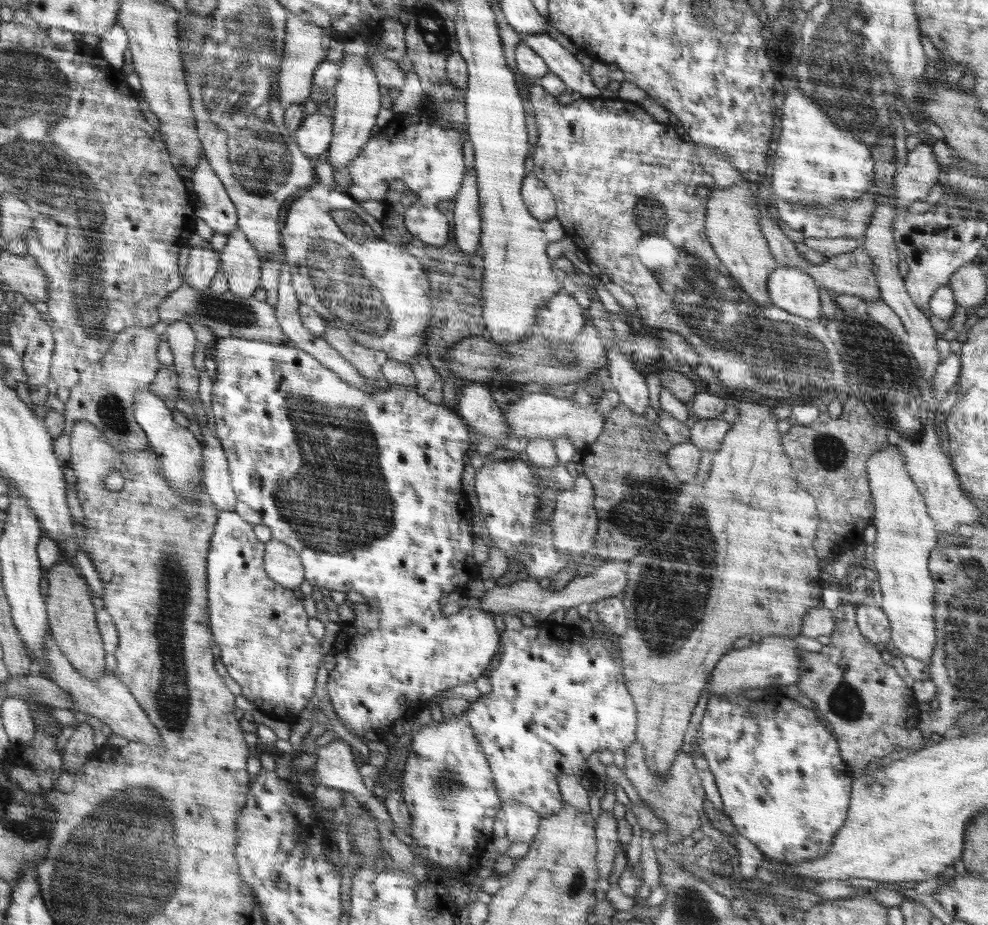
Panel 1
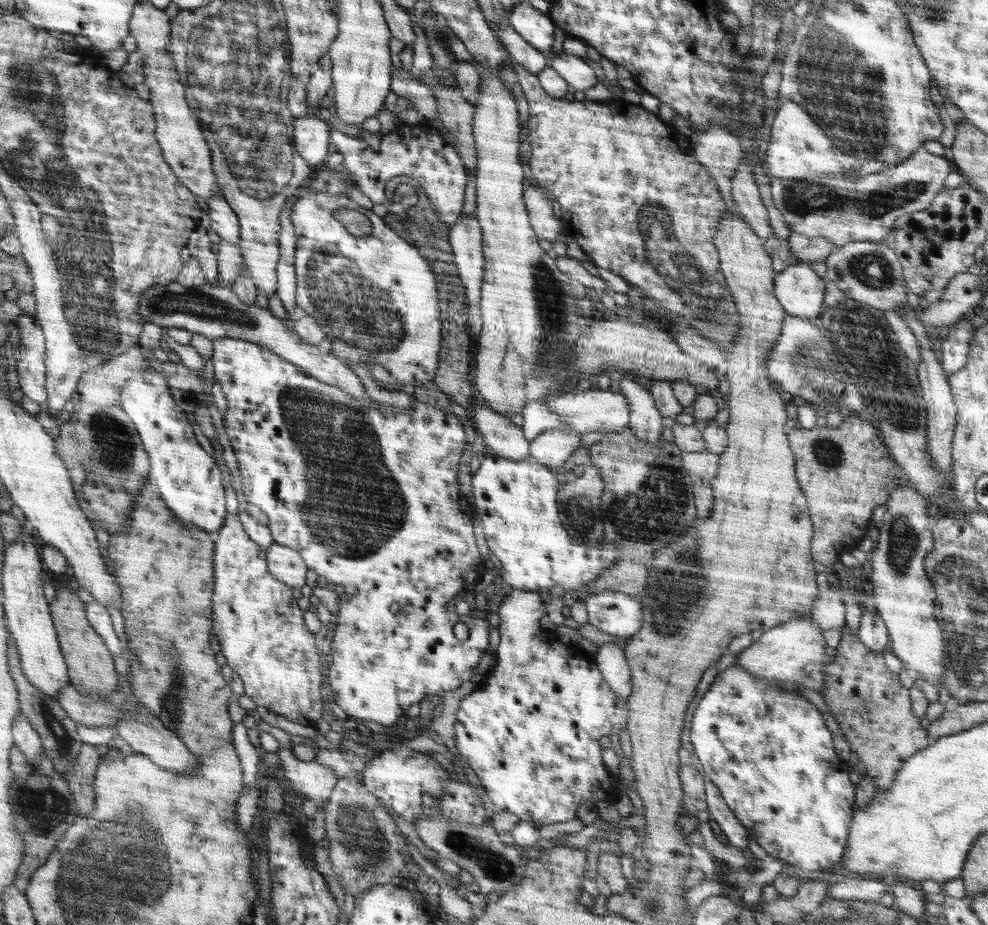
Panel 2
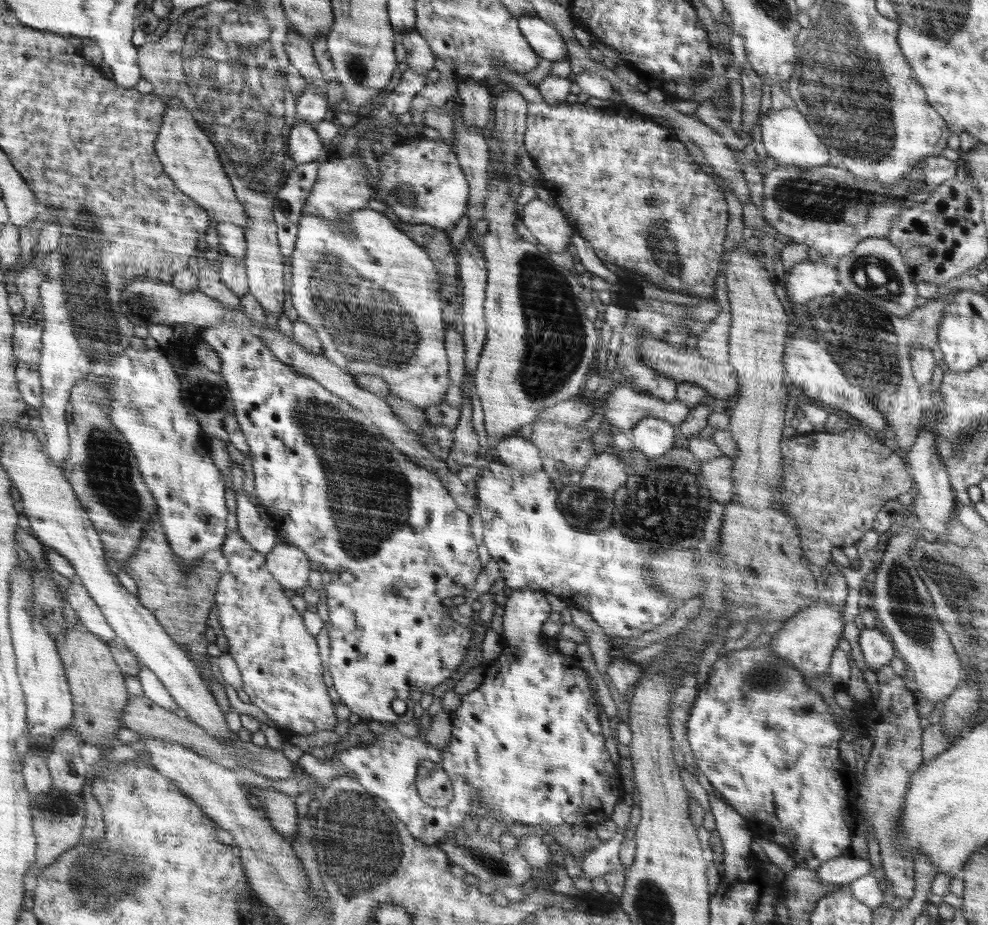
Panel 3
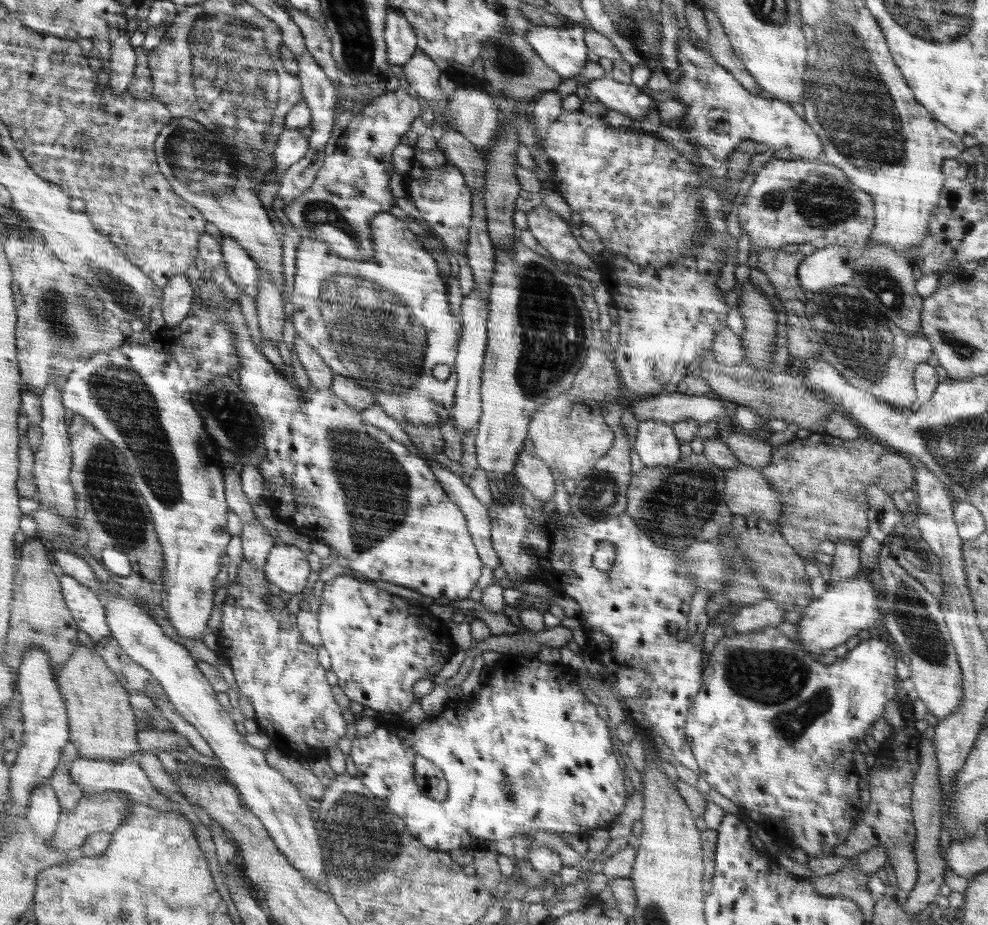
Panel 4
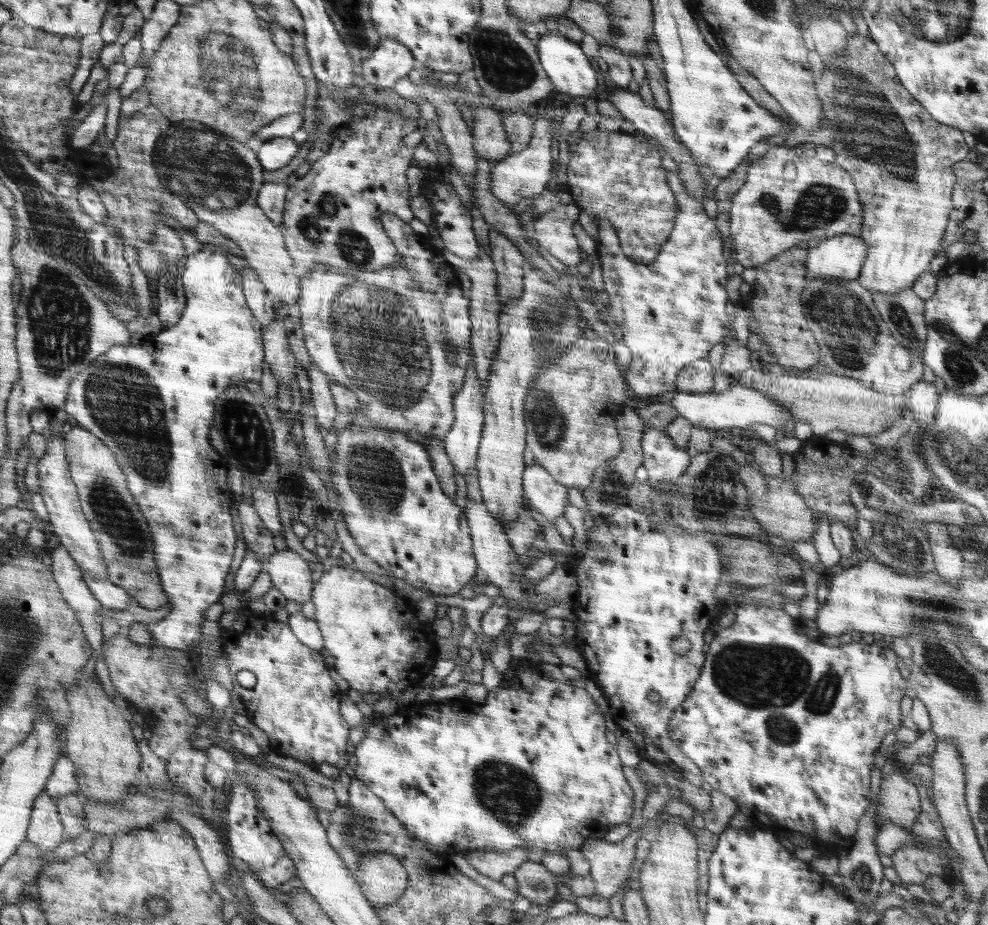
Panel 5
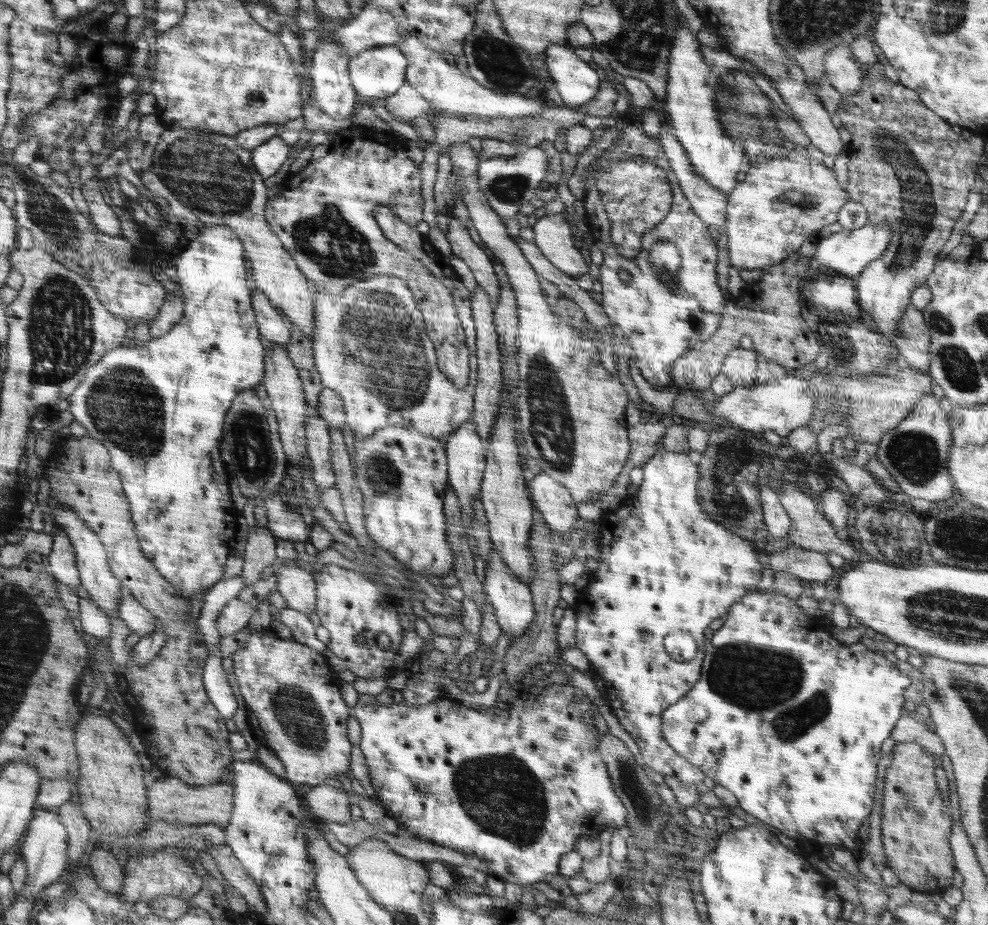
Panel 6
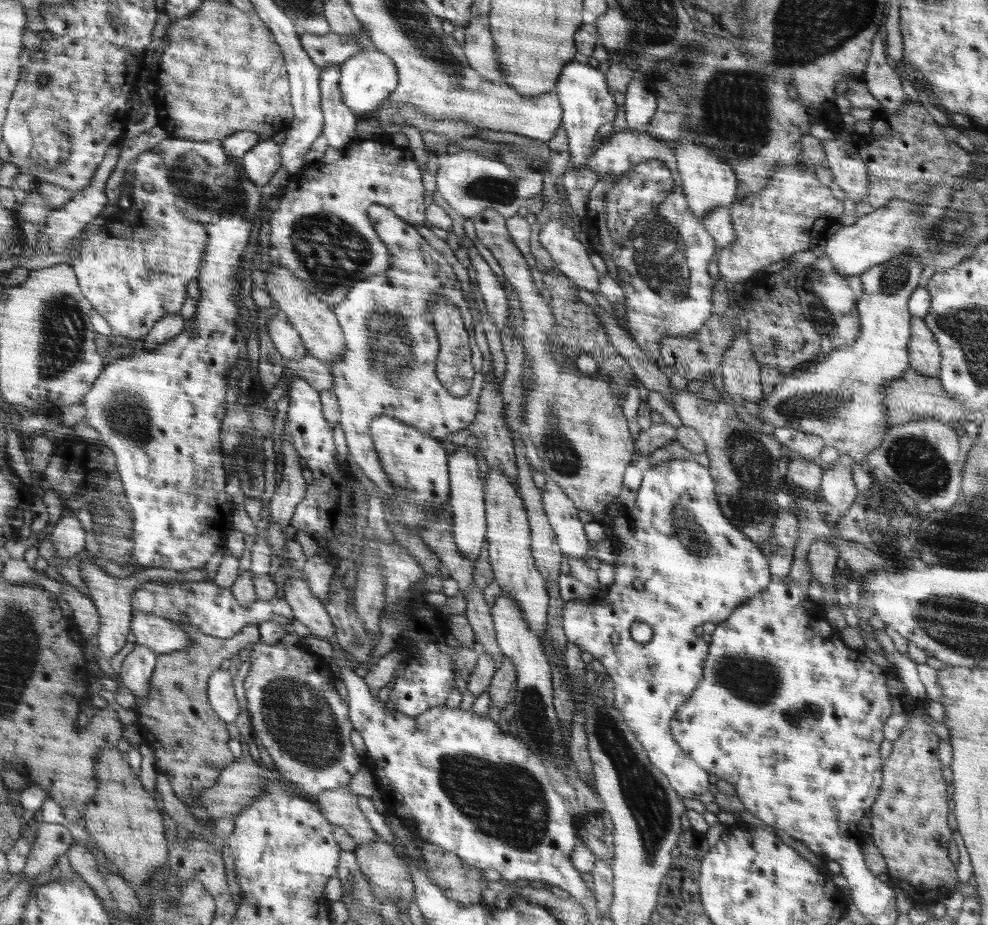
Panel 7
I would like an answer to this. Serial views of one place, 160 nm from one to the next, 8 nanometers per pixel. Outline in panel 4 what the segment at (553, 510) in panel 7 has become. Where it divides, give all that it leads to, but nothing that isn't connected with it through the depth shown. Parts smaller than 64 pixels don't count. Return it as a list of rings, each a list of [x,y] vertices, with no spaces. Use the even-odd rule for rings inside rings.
[[[521,450],[515,464],[515,478],[544,504],[554,496],[555,478],[548,465],[534,450]]]

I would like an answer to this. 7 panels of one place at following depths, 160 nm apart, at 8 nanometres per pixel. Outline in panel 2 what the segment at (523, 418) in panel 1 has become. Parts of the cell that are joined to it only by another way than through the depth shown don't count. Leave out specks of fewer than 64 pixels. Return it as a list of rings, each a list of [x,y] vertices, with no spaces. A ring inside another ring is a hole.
[[[593,387],[585,392],[560,393],[544,400],[555,412],[560,422],[567,424],[567,432],[579,432],[588,434],[590,432],[609,433],[616,432],[630,425],[630,403],[627,402],[626,394],[622,392],[610,392]]]

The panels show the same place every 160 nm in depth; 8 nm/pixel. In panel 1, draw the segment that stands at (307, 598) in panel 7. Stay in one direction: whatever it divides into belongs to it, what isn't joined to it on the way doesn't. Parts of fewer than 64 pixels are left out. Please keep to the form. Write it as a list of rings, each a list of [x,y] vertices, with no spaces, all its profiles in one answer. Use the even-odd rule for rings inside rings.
[[[271,539],[266,543],[266,556],[263,558],[267,574],[281,588],[295,590],[304,584],[302,557],[280,539]]]

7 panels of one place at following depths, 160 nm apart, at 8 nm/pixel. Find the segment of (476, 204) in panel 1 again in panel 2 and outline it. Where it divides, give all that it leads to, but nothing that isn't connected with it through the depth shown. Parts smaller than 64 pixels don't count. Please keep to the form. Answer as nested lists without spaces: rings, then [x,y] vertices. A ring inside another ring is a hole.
[[[461,215],[450,226],[451,248],[455,256],[455,265],[458,266],[458,274],[462,276],[462,282],[467,290],[469,300],[469,323],[473,338],[483,330],[480,311],[480,284],[482,282],[482,270],[484,270],[484,258],[482,258],[482,231],[480,230],[477,215]]]

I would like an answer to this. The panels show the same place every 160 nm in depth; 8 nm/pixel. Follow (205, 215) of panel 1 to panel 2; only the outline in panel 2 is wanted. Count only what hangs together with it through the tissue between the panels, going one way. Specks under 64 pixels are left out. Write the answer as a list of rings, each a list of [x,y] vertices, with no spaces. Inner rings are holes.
[[[214,195],[205,201],[208,212],[207,227],[216,232],[222,240],[238,244],[239,218],[230,208],[223,195]]]

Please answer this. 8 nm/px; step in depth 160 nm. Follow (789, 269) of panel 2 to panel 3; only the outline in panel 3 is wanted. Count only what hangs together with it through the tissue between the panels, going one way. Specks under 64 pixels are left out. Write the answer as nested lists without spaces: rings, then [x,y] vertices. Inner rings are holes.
[[[823,255],[822,259],[802,261],[790,269],[785,281],[785,293],[790,304],[806,304],[816,296],[827,296],[838,284],[836,258]]]

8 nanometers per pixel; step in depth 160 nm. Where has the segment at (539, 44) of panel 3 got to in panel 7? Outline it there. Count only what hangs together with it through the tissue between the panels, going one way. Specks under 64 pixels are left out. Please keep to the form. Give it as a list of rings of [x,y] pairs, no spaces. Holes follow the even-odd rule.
[[[572,60],[564,65],[554,91],[563,106],[563,128],[571,154],[570,168],[584,167],[591,160],[590,148],[593,147],[598,128],[606,122],[612,122],[616,116],[616,102],[607,89],[606,75],[588,63]]]

